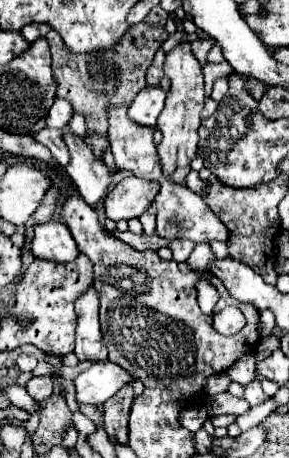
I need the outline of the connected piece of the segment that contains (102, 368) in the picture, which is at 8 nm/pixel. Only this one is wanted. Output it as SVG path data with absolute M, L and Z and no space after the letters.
M111 361L97 363L75 379L77 401L91 403L91 405L103 405L129 381L133 381L133 377L125 373L119 365Z

